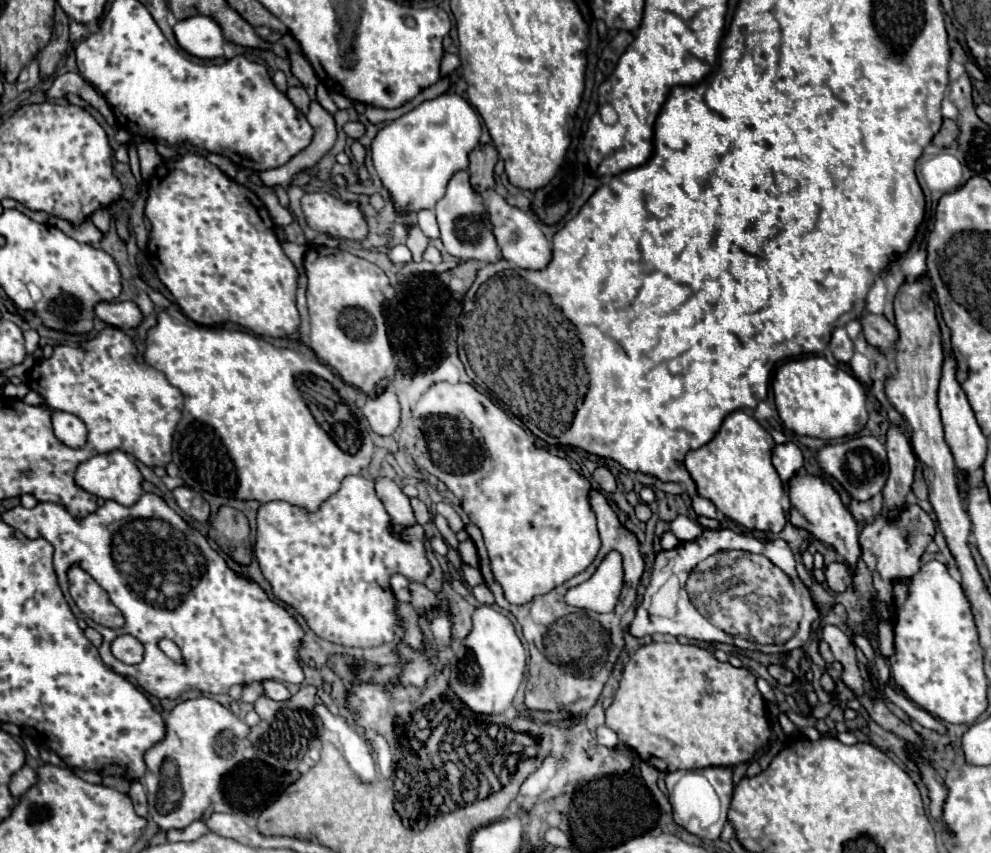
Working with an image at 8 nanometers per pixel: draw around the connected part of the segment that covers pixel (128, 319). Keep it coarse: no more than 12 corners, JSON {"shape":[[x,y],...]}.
{"shape":[[100,302],[94,312],[120,330],[136,328],[142,314],[134,302]]}

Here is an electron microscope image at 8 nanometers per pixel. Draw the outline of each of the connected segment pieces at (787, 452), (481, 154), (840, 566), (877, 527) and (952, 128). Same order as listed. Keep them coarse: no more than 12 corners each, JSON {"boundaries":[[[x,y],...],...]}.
{"boundaries":[[[792,442],[772,448],[782,482],[802,468],[802,452]],[[492,144],[470,152],[470,184],[478,194],[496,188],[498,152]],[[844,562],[826,566],[826,582],[834,592],[852,586],[852,572]],[[906,504],[882,508],[860,532],[880,612],[892,618],[894,578],[920,568],[932,518]],[[944,120],[932,144],[948,148],[958,138],[954,120]]]}

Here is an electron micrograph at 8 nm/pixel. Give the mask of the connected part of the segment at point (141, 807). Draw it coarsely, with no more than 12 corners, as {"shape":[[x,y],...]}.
{"shape":[[138,780],[130,784],[128,796],[136,814],[146,816],[146,788]]}

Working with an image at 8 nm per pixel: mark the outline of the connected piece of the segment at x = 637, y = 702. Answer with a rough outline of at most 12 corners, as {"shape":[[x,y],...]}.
{"shape":[[652,642],[606,726],[660,772],[734,766],[770,738],[750,670]]}

